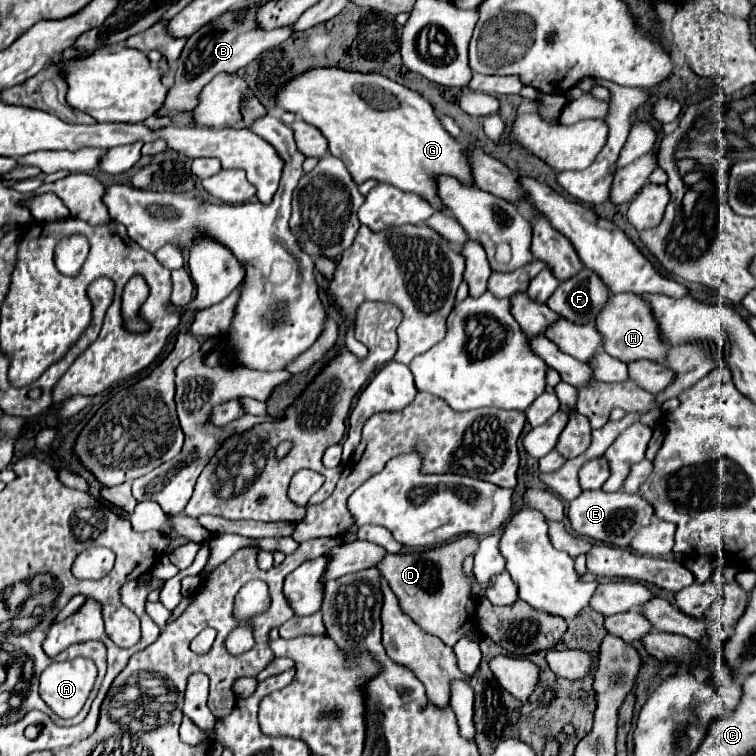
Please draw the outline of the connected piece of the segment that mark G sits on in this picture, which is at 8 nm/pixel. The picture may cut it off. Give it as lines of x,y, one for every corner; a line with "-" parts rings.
309,70
279,90
277,106
319,128
329,142
329,152
345,162
357,184
375,178
403,192
419,194
439,210
445,206
435,190
437,176
445,174
473,184
465,146
445,132
433,106
421,94
381,74

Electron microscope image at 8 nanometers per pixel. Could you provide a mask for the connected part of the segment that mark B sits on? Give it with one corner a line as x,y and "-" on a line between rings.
225,12
215,22
209,22
207,26
197,30
197,34
187,38
187,44
177,62
175,84
167,92
167,98
165,98
163,106
159,108
159,112
155,114
155,118
169,116
171,112
179,114
179,112
195,110
199,104
199,94
201,94
203,86
209,84
217,74
221,74
221,72
235,74
237,70
245,68
253,58
257,58
263,50
269,50
269,48
281,44
287,36
291,36
289,26
283,30
263,32
255,26
255,22
249,22
243,18
237,22
237,18
239,18
237,12

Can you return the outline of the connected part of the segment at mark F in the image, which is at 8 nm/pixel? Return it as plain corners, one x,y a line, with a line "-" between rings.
585,268
567,282
561,282
547,300
547,306
573,324
595,324
607,298
609,290
603,286
603,280

